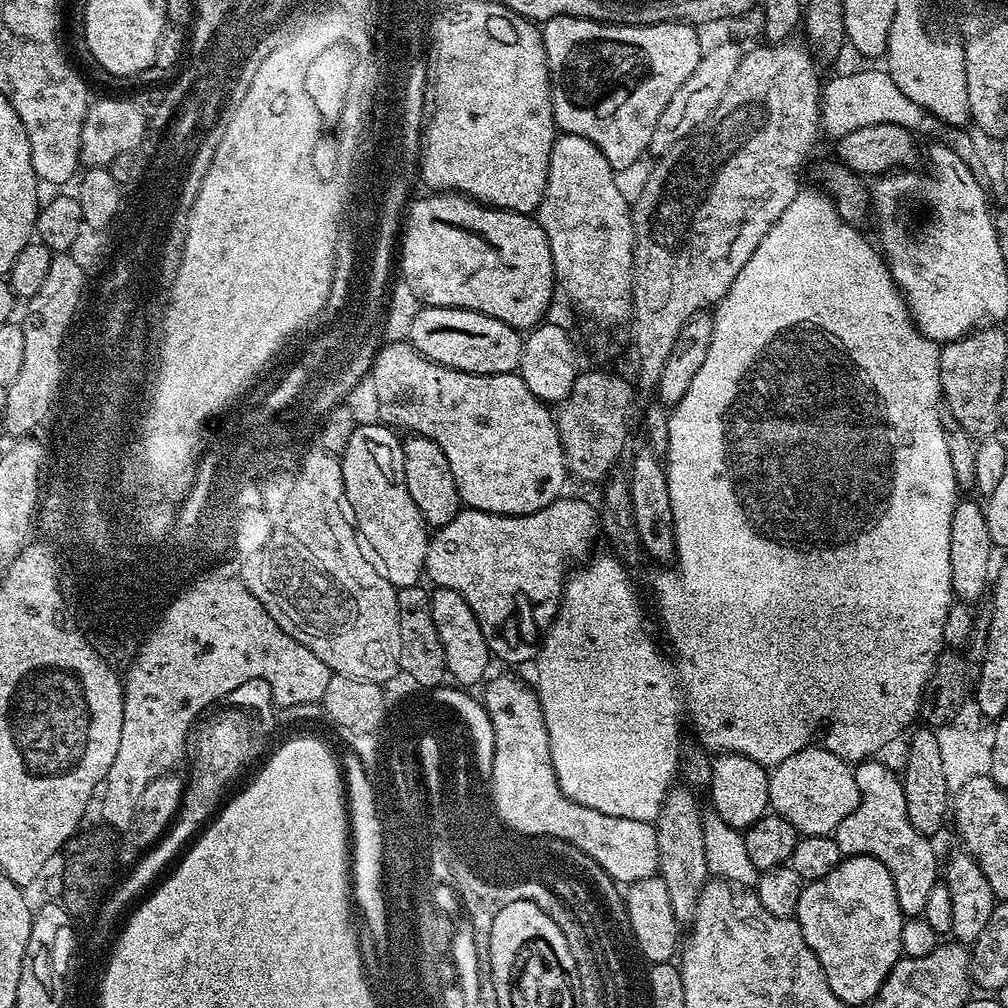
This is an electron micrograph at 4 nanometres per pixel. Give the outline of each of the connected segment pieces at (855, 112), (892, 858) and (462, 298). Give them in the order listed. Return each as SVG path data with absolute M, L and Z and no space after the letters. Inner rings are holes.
M885 69L860 70L834 77L821 89L821 104L828 108L828 116L840 116L840 120L852 120L852 131L872 125L892 124L914 134L932 135L933 139L944 140L968 165L975 165L976 146L965 129L949 127L924 107L907 98Z
M869 758L855 765L860 801L854 814L846 814L846 818L842 818L842 822L835 830L838 850L844 858L869 856L882 862L882 866L890 870L890 878L894 878L894 890L898 894L898 902L905 917L923 916L930 890L934 890L938 882L938 864L936 868L936 852L932 849L933 841L923 836L918 830L914 830L914 822L910 822L910 814L906 814L906 794L901 777L897 773L895 776L886 765L879 764L878 761L879 759Z
M450 191L446 197L426 200L422 204L415 205L412 212L411 224L408 228L408 237L404 249L400 252L400 261L404 264L408 275L410 290L413 297L424 306L434 308L469 308L475 312L486 314L490 318L498 318L498 322L506 322L506 326L517 330L531 330L547 317L548 307L554 303L552 288L557 287L556 271L550 254L550 242L542 230L539 219L533 218L527 212L511 212L505 208L489 208L487 204L481 204L479 200L471 196L462 196L459 192Z

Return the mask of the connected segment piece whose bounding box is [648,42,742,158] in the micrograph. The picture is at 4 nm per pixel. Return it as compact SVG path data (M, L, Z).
M739 43L716 44L712 49L705 51L700 57L698 66L694 66L694 74L682 82L682 86L675 92L674 98L666 102L666 110L662 110L662 118L652 131L652 141L648 144L648 152L659 158L672 148L682 138L689 136L710 114L714 114L714 106L722 102L722 94L726 94L726 86L730 86L730 78L734 78L734 70L738 70L742 48Z

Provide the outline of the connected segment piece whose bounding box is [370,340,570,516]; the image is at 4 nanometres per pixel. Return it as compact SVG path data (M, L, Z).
M398 340L392 343L385 343L377 353L376 360L373 362L370 371L370 387L376 395L374 407L380 411L380 416L378 416L379 423L387 424L389 428L399 430L404 434L425 436L434 442L438 442L438 446L442 446L442 454L446 454L446 462L450 462L450 470L454 474L454 482L458 486L460 503L464 508L476 508L479 512L489 512L499 516L525 516L526 514L534 514L538 510L550 506L550 502L561 499L562 493L565 491L565 489L563 490L564 479L568 480L570 475L564 462L559 432L556 429L557 417L549 405L539 400L534 394L530 394L526 382L516 372L503 372L502 374L483 376L473 372L454 370L441 364L435 364L435 362L428 360L422 354L418 354L418 350L412 344Z

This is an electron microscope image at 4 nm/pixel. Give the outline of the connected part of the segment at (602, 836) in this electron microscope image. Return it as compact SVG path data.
M494 676L483 685L482 703L493 724L496 753L492 763L490 799L495 812L504 815L508 824L525 832L552 832L571 837L596 856L600 864L604 864L604 869L608 868L617 876L620 886L657 875L660 851L655 823L635 816L602 814L566 798L554 774L548 731L535 687L531 683L523 684L516 676Z

